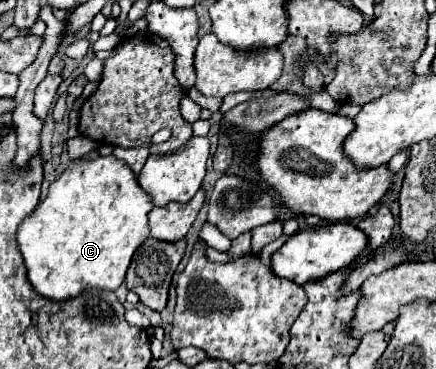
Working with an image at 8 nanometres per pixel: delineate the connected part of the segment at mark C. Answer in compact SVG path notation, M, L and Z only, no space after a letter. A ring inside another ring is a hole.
M108 155L108 157L100 157L100 159L94 159L94 161L84 161L84 159L74 159L70 163L70 167L50 185L50 191L48 191L48 197L44 201L38 203L38 207L22 221L22 225L18 227L18 245L20 245L20 251L22 251L22 257L24 257L24 263L26 263L26 269L28 269L28 279L34 287L34 291L46 299L52 299L52 301L68 301L68 299L74 299L78 297L84 289L92 289L92 287L98 287L98 289L108 289L108 291L116 291L122 283L124 283L124 277L126 277L126 269L132 261L132 255L134 251L148 239L148 213L152 209L152 201L150 201L150 195L146 195L146 191L138 185L136 181L136 175L130 171L130 167L126 163L122 163L120 159L116 159L114 155Z

